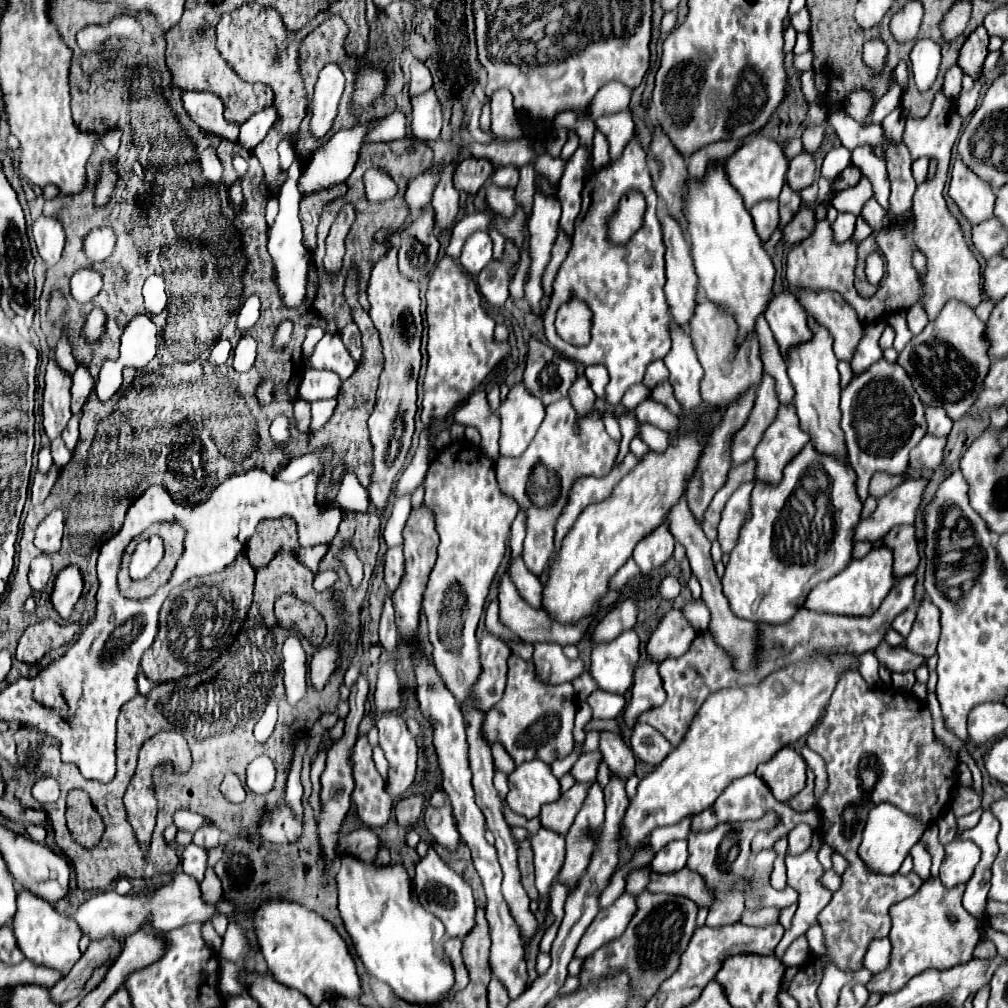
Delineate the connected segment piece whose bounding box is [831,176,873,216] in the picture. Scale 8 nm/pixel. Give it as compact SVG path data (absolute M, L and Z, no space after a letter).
M863 176L853 188L847 188L843 192L839 192L831 204L839 210L839 212L851 212L855 216L859 216L863 204L873 198L873 188L871 188L871 182Z

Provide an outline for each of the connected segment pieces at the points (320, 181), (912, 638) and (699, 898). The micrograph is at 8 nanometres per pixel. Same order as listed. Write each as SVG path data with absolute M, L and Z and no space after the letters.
M365 126L341 130L331 136L323 146L319 146L311 162L301 170L301 176L297 178L297 188L301 196L309 196L311 192L343 184L355 168L359 148L363 146L363 134Z
M923 600L913 630L905 640L905 646L911 652L929 658L937 650L937 642L939 642L939 610L929 600Z
M683 868L673 874L651 874L651 882L647 886L651 892L667 892L667 894L677 894L693 900L697 908L711 908L711 904L717 902L717 892L707 886L703 876L697 872L691 872L689 868Z

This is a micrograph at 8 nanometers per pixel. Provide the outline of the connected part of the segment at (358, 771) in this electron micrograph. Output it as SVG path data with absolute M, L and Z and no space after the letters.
M359 736L353 748L353 770L353 802L357 804L359 818L371 828L383 828L391 818L393 800L387 796L385 782L375 768L367 736Z

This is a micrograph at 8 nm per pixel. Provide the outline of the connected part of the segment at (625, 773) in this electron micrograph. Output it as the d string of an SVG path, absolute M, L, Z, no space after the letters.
M601 732L599 750L609 770L615 772L615 776L619 776L623 782L627 782L635 774L635 756L621 736L611 732Z

